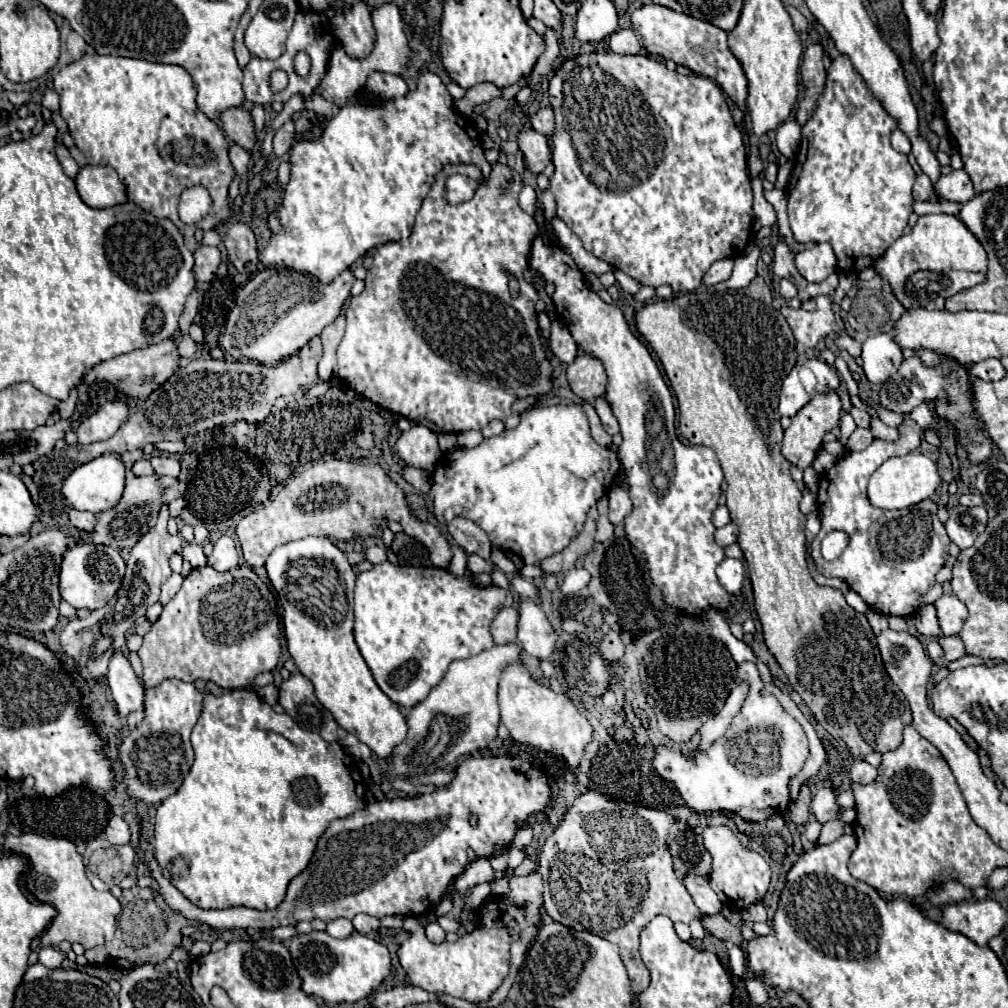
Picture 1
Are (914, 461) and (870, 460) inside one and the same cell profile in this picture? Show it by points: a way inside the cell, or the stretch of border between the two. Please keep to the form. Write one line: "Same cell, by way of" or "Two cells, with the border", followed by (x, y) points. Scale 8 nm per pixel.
Two cells, with the border (917, 450), (910, 451), (907, 455), (886, 459), (872, 473), (867, 486), (867, 496), (870, 500)

